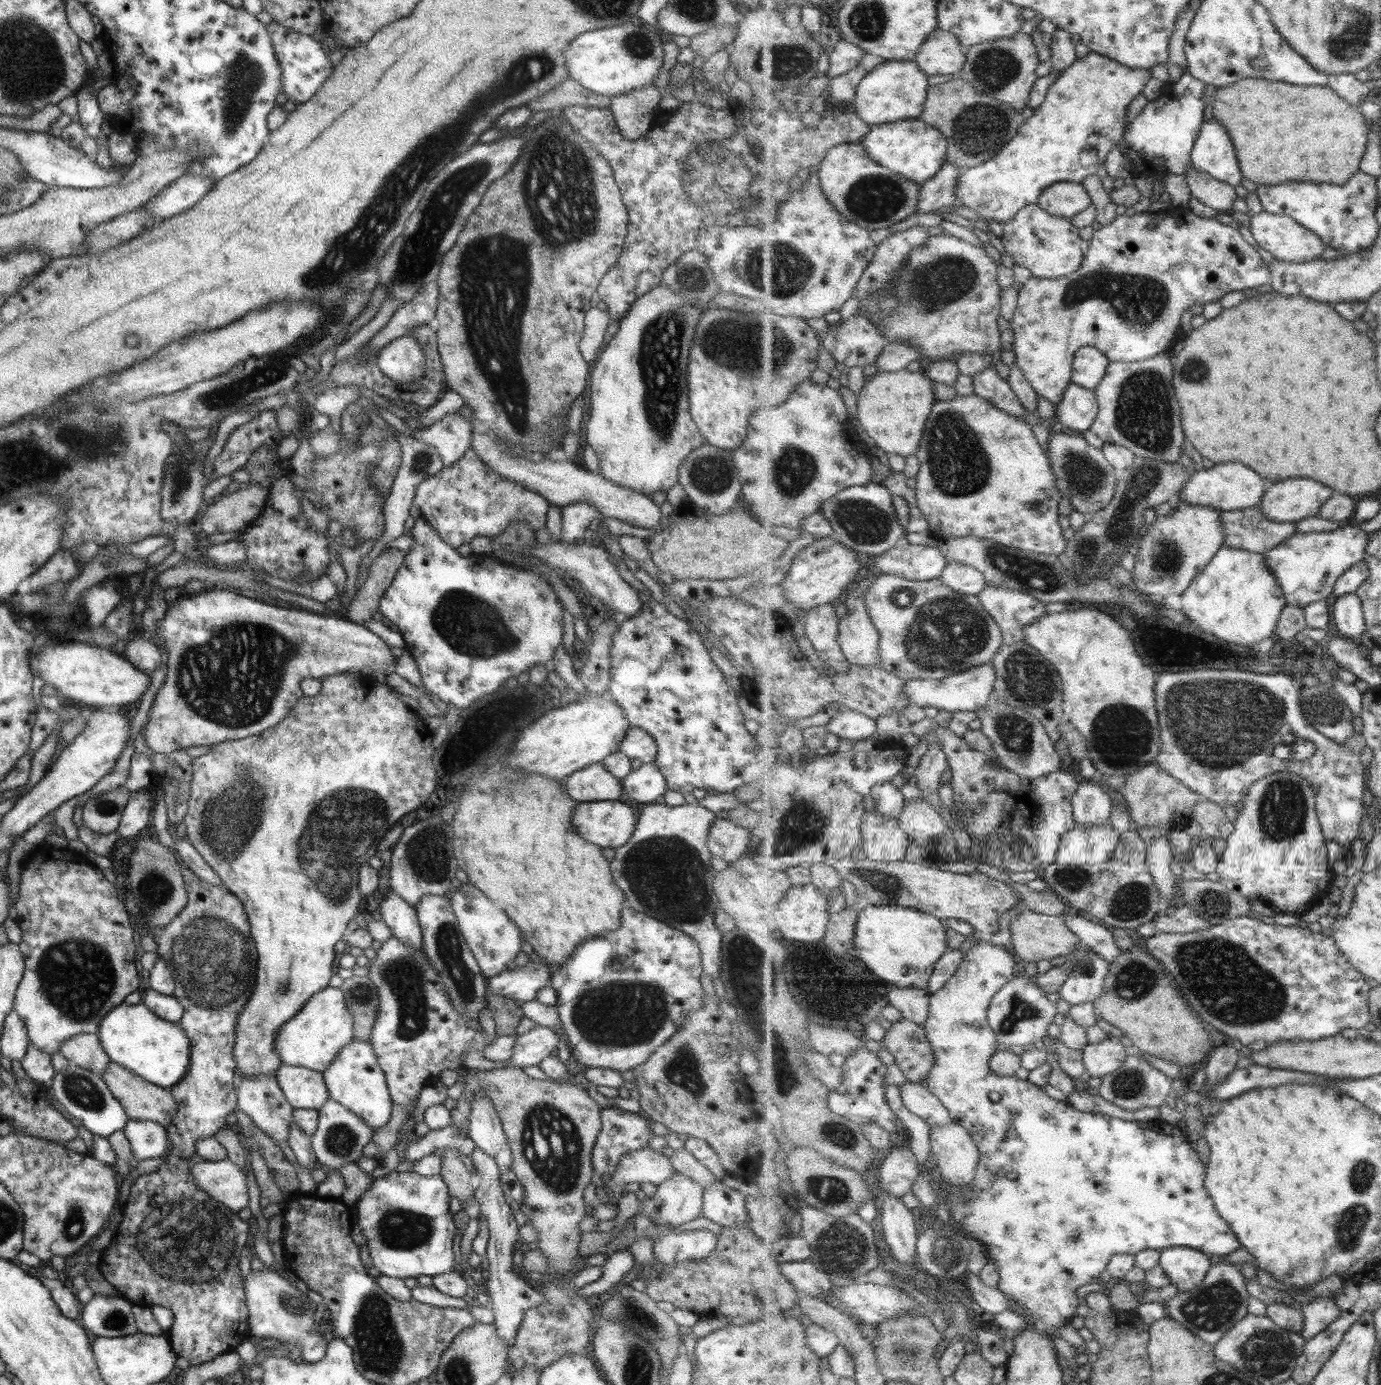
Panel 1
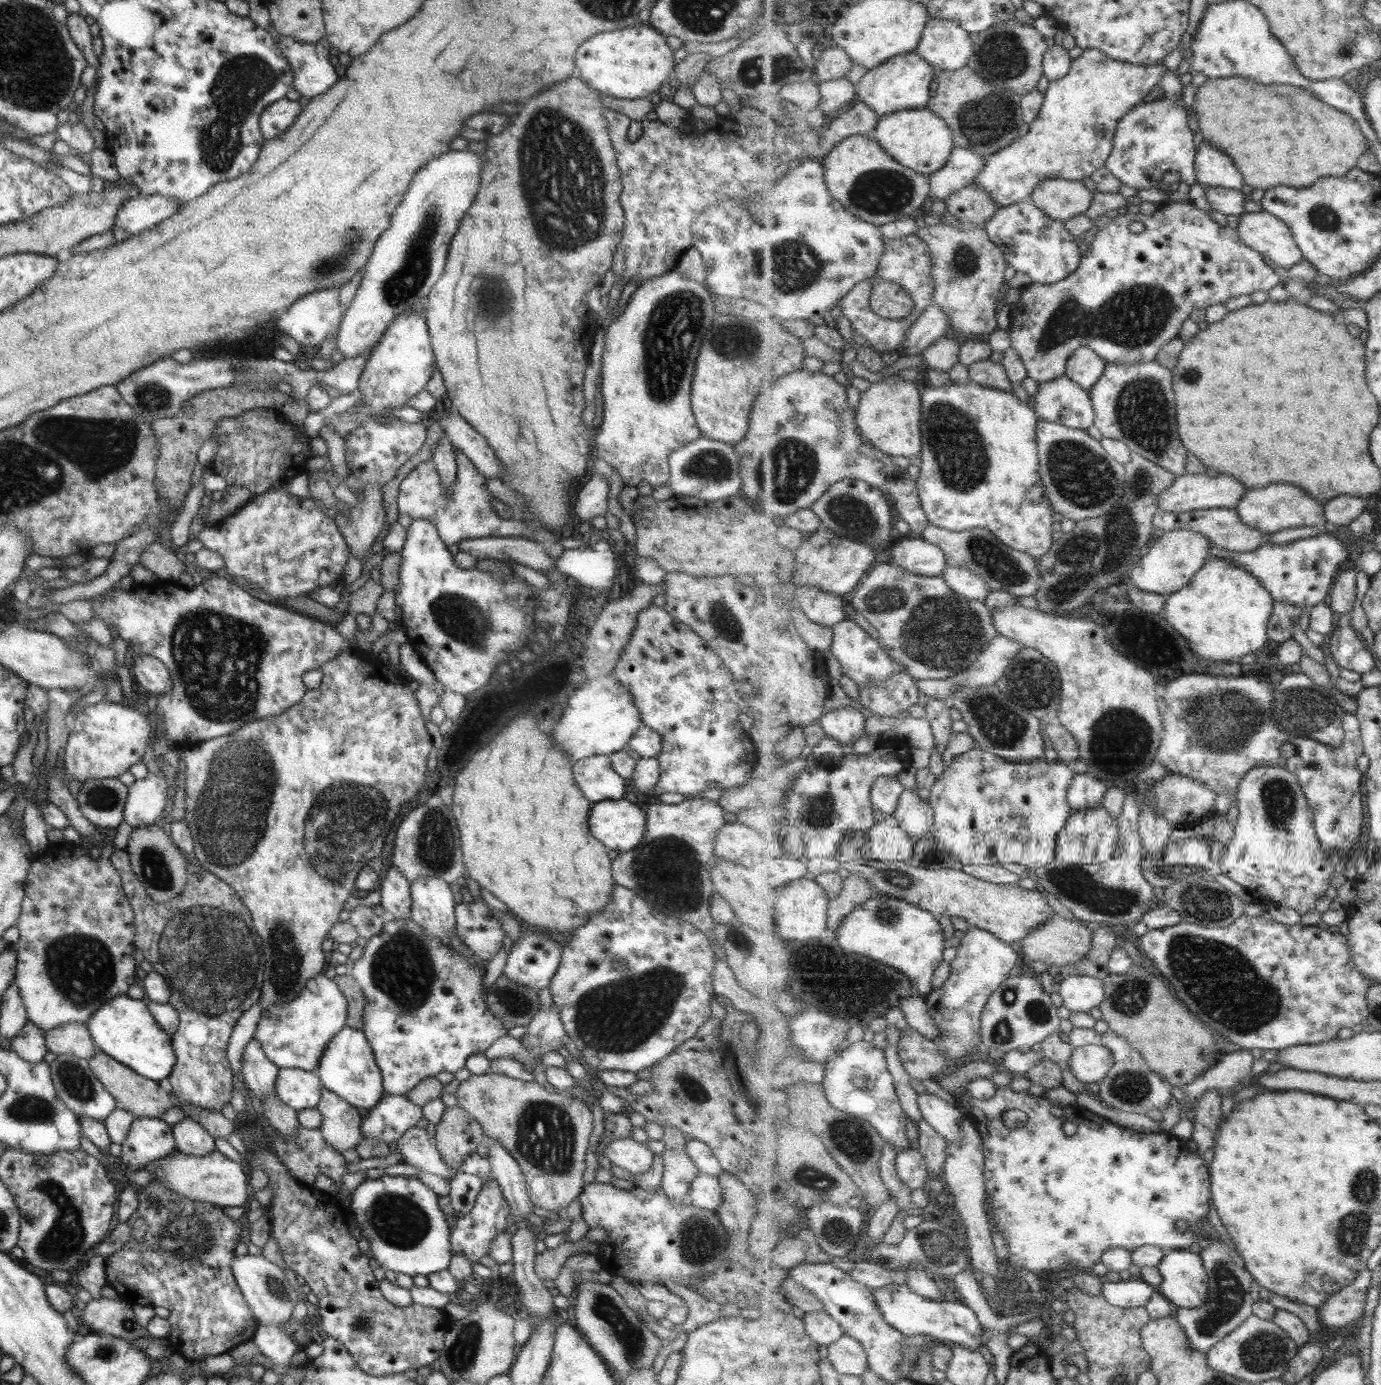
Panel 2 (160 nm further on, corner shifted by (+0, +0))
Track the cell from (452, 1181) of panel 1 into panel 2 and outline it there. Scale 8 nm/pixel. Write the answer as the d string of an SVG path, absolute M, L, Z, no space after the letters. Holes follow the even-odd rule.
M445 1107L440 1122L435 1126L435 1148L443 1162L447 1164L447 1168L451 1170L451 1177L455 1176L459 1170L459 1164L463 1162L463 1158L474 1152L474 1150L483 1143L483 1132L479 1124L469 1114L465 1113L460 1107Z

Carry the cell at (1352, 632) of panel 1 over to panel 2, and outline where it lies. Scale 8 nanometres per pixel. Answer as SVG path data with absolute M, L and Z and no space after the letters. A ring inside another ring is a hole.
M1353 568L1341 569L1334 578L1330 593L1330 607L1343 615L1353 610L1357 600L1357 574Z

